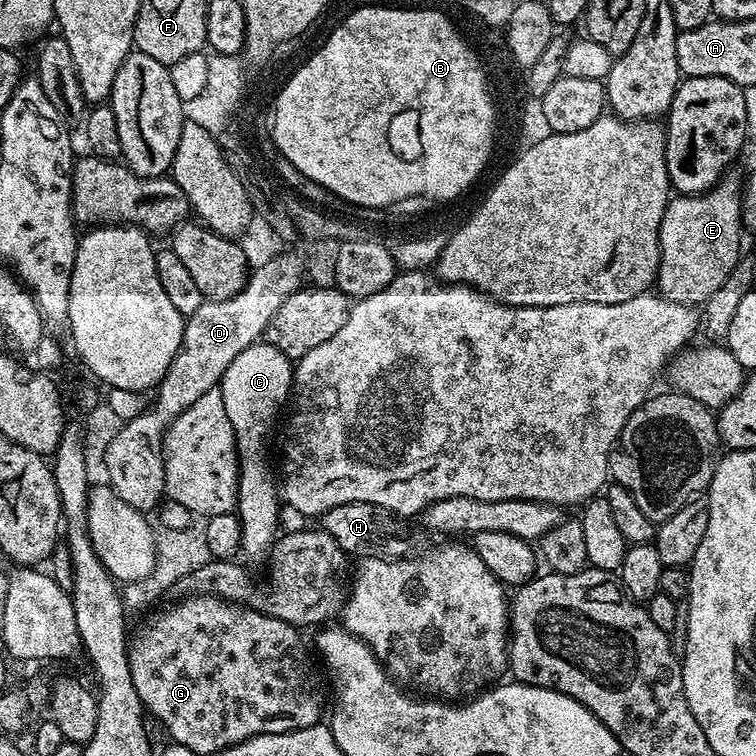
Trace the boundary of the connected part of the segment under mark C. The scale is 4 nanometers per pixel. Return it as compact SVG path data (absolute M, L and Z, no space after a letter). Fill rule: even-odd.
M267 342L251 344L246 350L242 350L226 366L226 374L218 385L222 394L223 405L226 406L227 417L233 426L233 434L236 439L237 458L240 461L240 482L237 486L238 515L242 526L241 549L252 556L267 557L272 551L273 544L278 539L280 525L280 512L282 500L278 495L278 484L272 481L272 468L267 464L268 460L268 435L276 424L276 415L280 407L289 403L292 395L292 378L294 375L293 361L289 360L282 350L278 350Z

